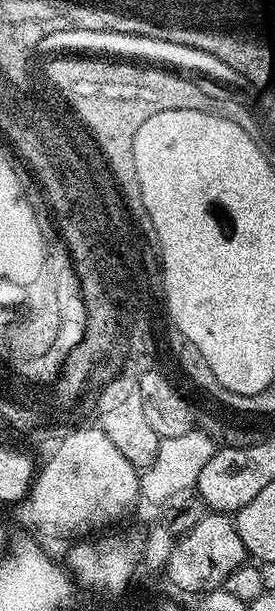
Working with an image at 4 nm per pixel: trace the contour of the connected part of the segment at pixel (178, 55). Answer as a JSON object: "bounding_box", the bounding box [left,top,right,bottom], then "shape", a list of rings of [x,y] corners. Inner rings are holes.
{"bounding_box":[52,31,238,87],"shape":[[[55,31],[52,37],[52,44],[61,53],[83,53],[86,55],[101,55],[104,57],[115,57],[118,59],[129,59],[142,63],[161,65],[170,69],[175,69],[184,73],[198,75],[200,73],[214,81],[225,83],[232,87],[238,82],[238,76],[230,65],[220,61],[218,57],[204,53],[200,49],[170,43],[162,39],[154,39],[140,34],[124,33],[118,31]],[[101,40],[110,41],[111,45],[104,45]]]}

